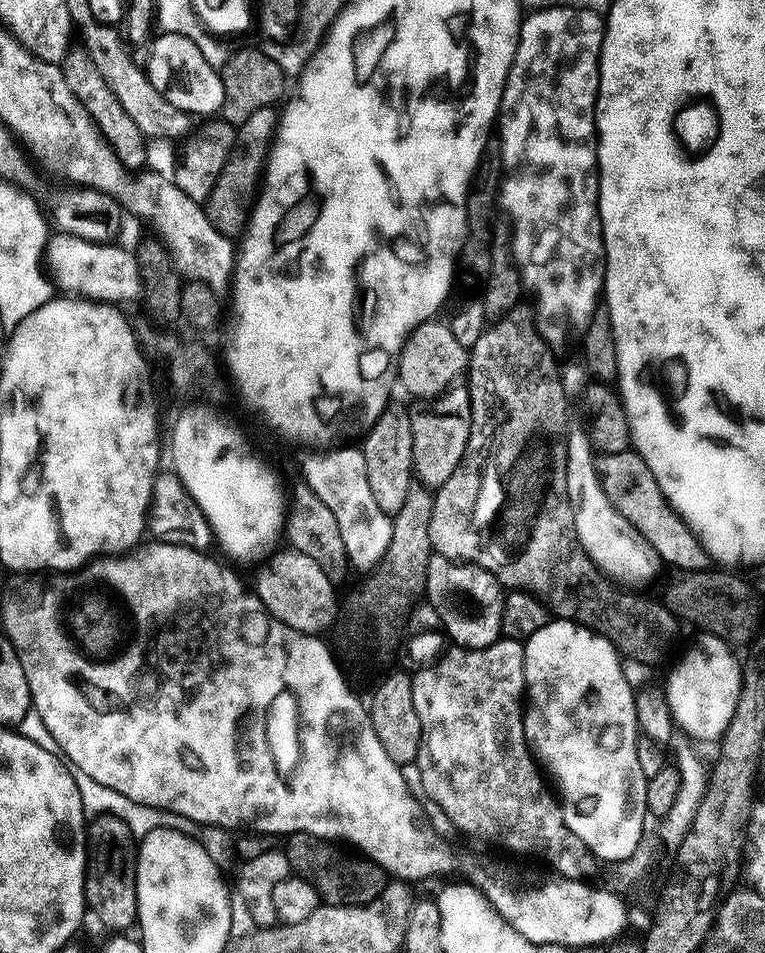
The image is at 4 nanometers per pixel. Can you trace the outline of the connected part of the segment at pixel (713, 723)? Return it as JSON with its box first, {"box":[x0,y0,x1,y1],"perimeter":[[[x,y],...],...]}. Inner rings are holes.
{"box":[664,631,742,742],"perimeter":[[[705,631],[696,636],[694,644],[671,672],[664,697],[675,725],[681,727],[689,739],[716,742],[736,715],[742,668],[730,654],[727,641]]]}

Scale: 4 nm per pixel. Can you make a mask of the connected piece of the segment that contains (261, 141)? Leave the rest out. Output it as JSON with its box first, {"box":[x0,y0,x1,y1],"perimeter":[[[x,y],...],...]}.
{"box":[203,107,278,238],"perimeter":[[[275,107],[263,108],[250,114],[244,124],[239,125],[236,134],[236,147],[232,157],[226,162],[214,190],[208,195],[203,205],[204,213],[210,222],[223,236],[240,238],[248,226],[248,219],[256,202],[258,189],[262,184],[262,177],[268,163],[268,155],[272,150],[274,137],[278,129],[278,112]]]}

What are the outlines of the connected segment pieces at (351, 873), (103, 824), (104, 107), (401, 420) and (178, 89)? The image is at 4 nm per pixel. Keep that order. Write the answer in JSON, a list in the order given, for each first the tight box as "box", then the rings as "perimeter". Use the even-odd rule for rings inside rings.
[{"box":[282,832,386,907],"perimeter":[[[293,832],[287,837],[286,843],[288,845],[283,845],[282,851],[288,859],[289,869],[313,884],[324,904],[333,904],[335,907],[366,905],[378,898],[385,888],[386,873],[379,866],[363,855],[337,846],[331,840],[322,840],[305,832]]]},{"box":[84,815,138,934],"perimeter":[[[102,815],[89,823],[86,828],[86,843],[88,849],[87,867],[84,869],[84,902],[89,913],[92,912],[105,924],[112,928],[113,933],[120,934],[128,927],[137,923],[136,907],[138,898],[136,897],[136,854],[138,842],[129,832],[126,825],[117,818]]]},{"box":[62,51,148,168],"perimeter":[[[69,51],[63,61],[62,71],[71,99],[81,104],[88,112],[89,121],[96,125],[97,133],[112,149],[115,159],[119,163],[121,160],[128,168],[142,167],[144,159],[148,156],[147,150],[144,149],[146,137],[138,130],[138,126],[134,126],[130,114],[126,114],[126,110],[122,110],[122,102],[118,102],[118,98],[114,98],[114,90],[110,90],[110,86],[106,86],[102,74],[98,74],[98,66],[94,66],[94,62],[88,57],[87,52]]]},{"box":[362,402,414,514],"perimeter":[[[389,402],[384,405],[382,414],[376,417],[374,426],[362,437],[362,451],[366,458],[366,478],[370,482],[370,494],[382,510],[394,514],[402,508],[406,500],[406,490],[413,483],[412,447],[414,438],[410,434],[409,405]]]},{"box":[146,32,224,118],"perimeter":[[[164,32],[157,40],[155,37],[151,41],[152,53],[148,56],[148,64],[146,63],[148,81],[183,112],[196,118],[208,115],[211,117],[223,109],[224,87],[220,81],[219,71],[206,62],[201,45],[191,38],[191,35],[183,32]]]}]

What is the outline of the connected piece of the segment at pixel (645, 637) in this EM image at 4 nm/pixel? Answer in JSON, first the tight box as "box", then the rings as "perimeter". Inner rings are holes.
{"box":[460,306,678,666],"perimeter":[[[524,306],[511,308],[505,316],[489,323],[481,337],[474,342],[466,369],[466,387],[472,403],[472,425],[460,467],[468,477],[473,473],[483,473],[484,478],[488,476],[488,482],[496,486],[498,468],[495,466],[504,464],[504,460],[516,460],[518,452],[525,452],[528,462],[534,462],[542,456],[552,458],[552,478],[556,486],[552,488],[550,498],[544,506],[528,556],[522,556],[522,560],[514,568],[508,568],[504,574],[500,574],[497,581],[505,589],[529,592],[531,596],[537,596],[555,619],[569,620],[598,633],[615,646],[621,657],[651,666],[671,650],[672,643],[676,640],[678,619],[659,599],[647,600],[644,596],[635,596],[632,590],[625,590],[609,580],[578,542],[574,526],[576,509],[572,507],[566,486],[570,393],[564,387],[561,365],[556,365],[556,356],[548,344],[551,343],[540,333],[533,313],[529,309],[527,312]]]}

